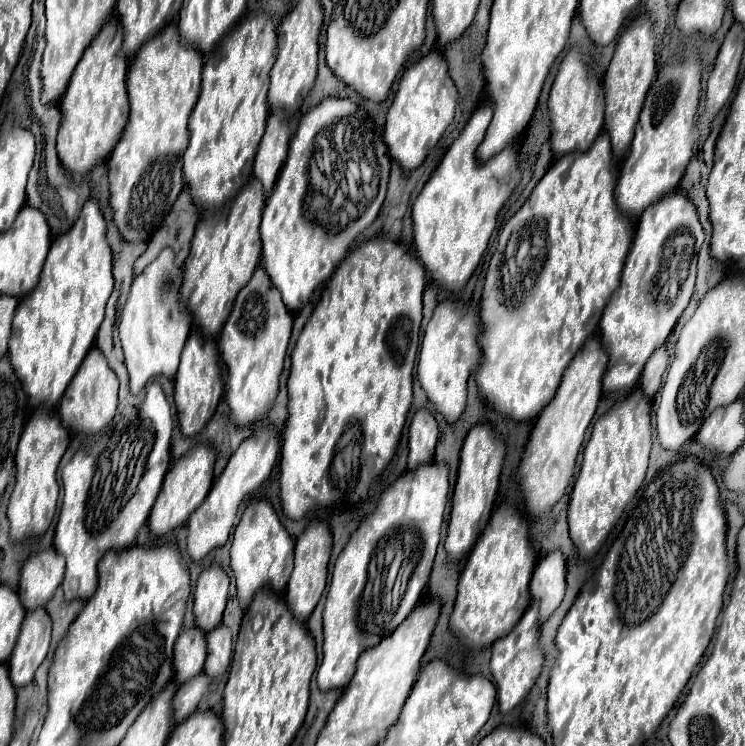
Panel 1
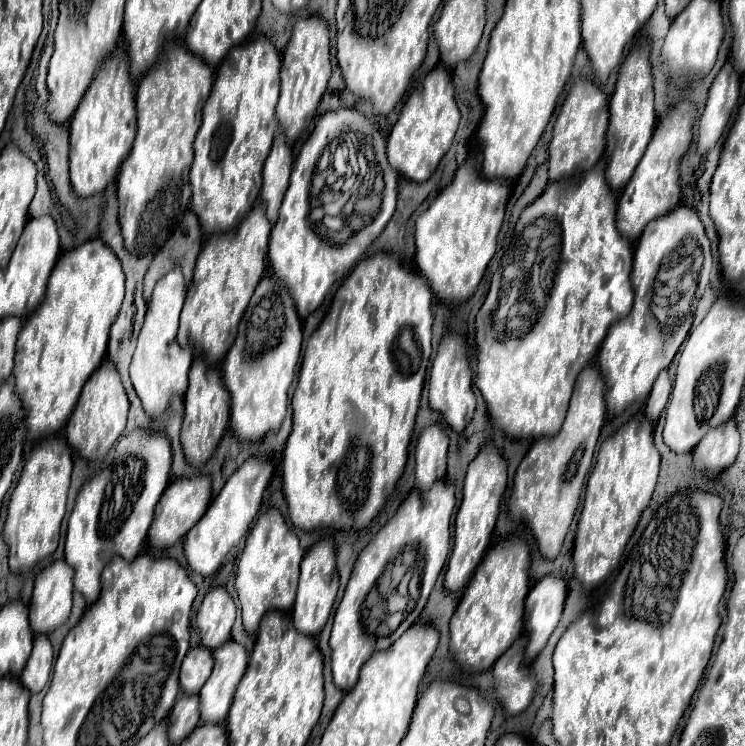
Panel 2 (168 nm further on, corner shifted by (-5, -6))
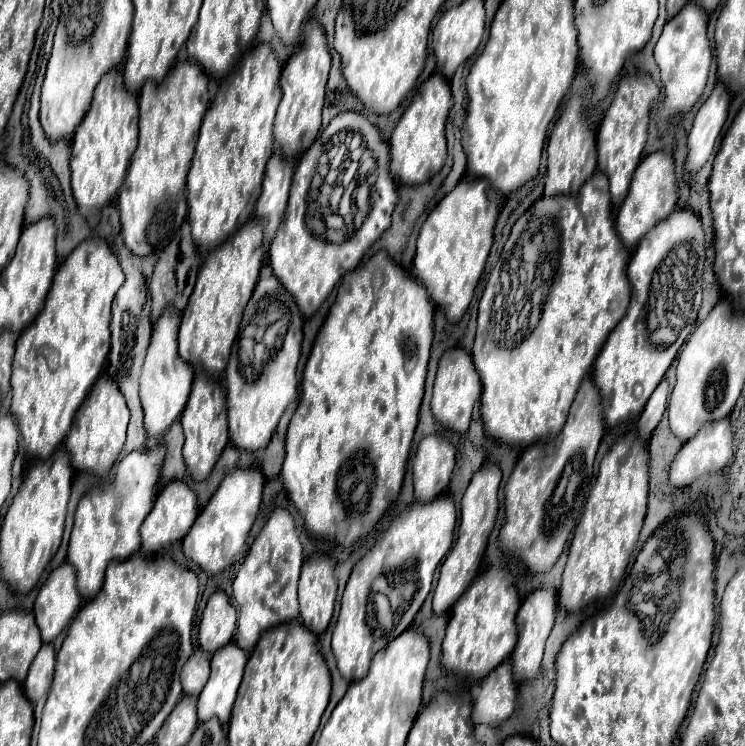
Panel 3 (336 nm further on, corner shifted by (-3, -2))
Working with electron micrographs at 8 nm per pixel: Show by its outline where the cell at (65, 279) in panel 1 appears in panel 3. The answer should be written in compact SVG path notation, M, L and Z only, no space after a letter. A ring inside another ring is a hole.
M90 238L90 240L84 240L80 246L74 248L74 252L66 258L66 262L58 268L56 272L56 278L52 282L52 290L48 292L48 298L46 298L46 306L44 310L36 316L36 322L32 322L32 326L28 326L28 330L24 330L24 334L18 336L18 342L16 342L16 356L14 356L14 366L12 366L12 406L10 406L10 412L16 416L16 422L18 422L18 430L20 430L20 448L30 454L32 458L38 458L38 460L48 460L54 450L58 448L58 444L66 438L70 426L72 426L72 420L74 420L74 414L76 410L80 408L80 404L84 402L84 398L88 396L90 388L94 386L94 382L98 380L98 376L102 374L104 370L104 364L106 364L106 358L108 358L108 352L110 352L110 306L112 306L112 300L114 300L114 294L118 292L118 288L124 284L124 274L120 270L120 264L118 264L118 258L116 254L112 254L112 248L108 246L106 240L102 238Z

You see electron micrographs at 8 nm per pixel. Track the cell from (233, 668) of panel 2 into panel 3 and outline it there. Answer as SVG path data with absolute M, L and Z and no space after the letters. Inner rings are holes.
M234 642L220 648L212 656L212 662L210 662L212 674L198 698L200 722L218 718L224 726L228 726L246 662L248 662L248 654L240 650Z

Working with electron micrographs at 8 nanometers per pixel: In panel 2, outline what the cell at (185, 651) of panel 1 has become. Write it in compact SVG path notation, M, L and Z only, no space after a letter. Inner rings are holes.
M206 646L190 648L180 668L180 688L184 694L198 694L214 666L212 652Z

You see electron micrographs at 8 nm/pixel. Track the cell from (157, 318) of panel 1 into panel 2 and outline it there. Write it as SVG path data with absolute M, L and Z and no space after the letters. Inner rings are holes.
M176 264L166 276L162 276L148 300L144 324L138 336L138 344L130 364L130 380L132 386L142 400L142 406L148 416L158 416L168 408L168 402L174 394L184 394L188 386L188 370L192 364L192 346L180 346L176 340L178 332L178 316L184 304L186 284Z

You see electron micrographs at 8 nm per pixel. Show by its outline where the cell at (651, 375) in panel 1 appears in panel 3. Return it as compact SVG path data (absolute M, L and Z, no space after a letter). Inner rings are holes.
M664 378L658 388L654 390L654 394L650 396L640 420L638 420L638 434L642 440L648 440L652 436L652 430L658 426L664 410L666 410L666 402L668 402L668 392L670 392L670 386L668 386L668 380Z

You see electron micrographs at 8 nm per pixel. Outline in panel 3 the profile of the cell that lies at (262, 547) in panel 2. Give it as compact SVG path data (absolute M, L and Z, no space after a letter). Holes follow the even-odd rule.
M274 510L262 532L256 536L250 552L234 578L234 600L240 606L236 646L252 652L260 634L272 626L298 618L298 578L304 556L294 526L294 518L288 510Z

